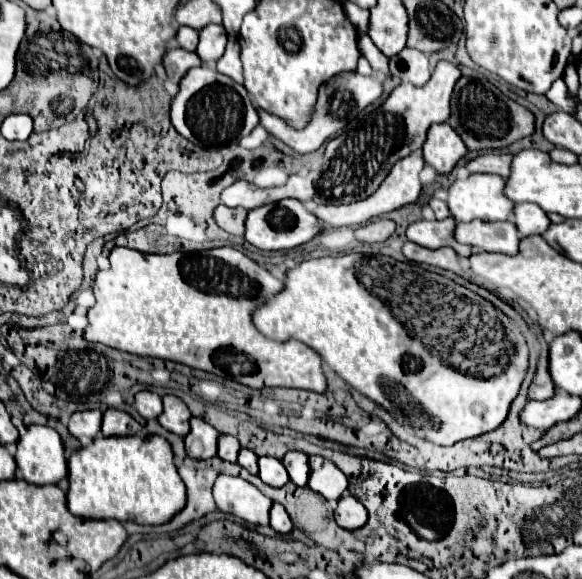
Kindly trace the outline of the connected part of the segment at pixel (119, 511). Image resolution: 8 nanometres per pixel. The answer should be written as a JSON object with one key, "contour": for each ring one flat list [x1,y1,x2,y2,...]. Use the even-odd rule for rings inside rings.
{"contour":[[97,436,89,446,69,458,67,506,71,514,87,520,119,520,135,524,163,524,171,520,187,502,187,490,179,478,171,444,163,436]]}

